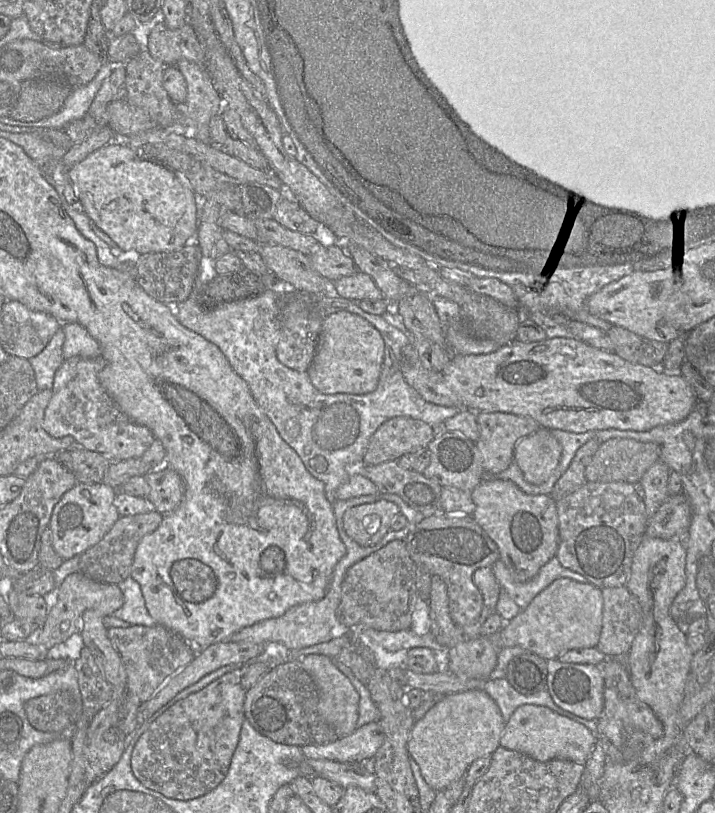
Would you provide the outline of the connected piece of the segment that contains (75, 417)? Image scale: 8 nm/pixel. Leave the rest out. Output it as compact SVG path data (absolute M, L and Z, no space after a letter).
M72 357L63 361L55 373L43 428L54 438L71 436L85 449L101 453L112 461L140 458L156 438L148 427L126 416L102 387L99 373L104 366L102 357Z

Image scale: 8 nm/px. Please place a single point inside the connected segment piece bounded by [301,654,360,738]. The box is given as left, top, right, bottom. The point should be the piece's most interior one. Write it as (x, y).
(338, 704)

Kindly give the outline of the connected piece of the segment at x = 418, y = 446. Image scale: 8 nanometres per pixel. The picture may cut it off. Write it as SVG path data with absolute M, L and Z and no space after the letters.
M394 417L373 434L363 462L365 466L397 460L409 452L424 451L435 437L435 428L410 417Z

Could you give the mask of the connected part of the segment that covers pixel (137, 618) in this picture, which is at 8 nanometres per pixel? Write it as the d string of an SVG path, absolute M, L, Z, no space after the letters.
M129 576L117 585L123 593L124 603L112 615L131 625L147 627L157 625L157 622L150 616L146 608L139 583Z

